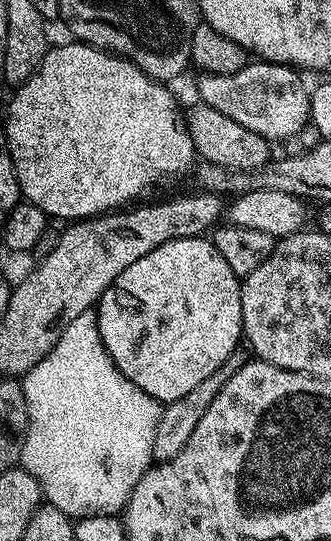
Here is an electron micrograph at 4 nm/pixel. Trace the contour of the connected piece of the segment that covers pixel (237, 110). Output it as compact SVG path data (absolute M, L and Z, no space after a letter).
M250 62L243 70L235 70L235 74L198 75L197 92L201 95L198 96L200 103L219 110L219 114L227 114L227 118L239 122L239 126L255 130L255 134L270 142L284 142L310 123L310 89L305 88L301 76L298 69L287 64Z

